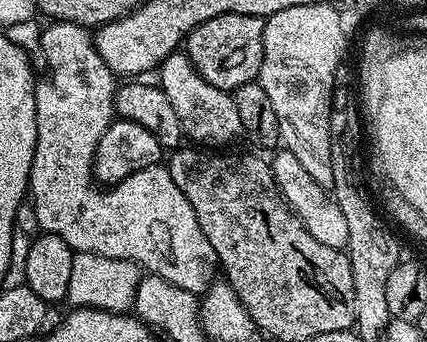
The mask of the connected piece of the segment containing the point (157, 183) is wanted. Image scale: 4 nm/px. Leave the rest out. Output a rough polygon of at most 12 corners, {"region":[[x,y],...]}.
{"region":[[90,29],[41,36],[27,196],[74,253],[203,294],[215,257],[168,167],[95,183],[119,84]]}

